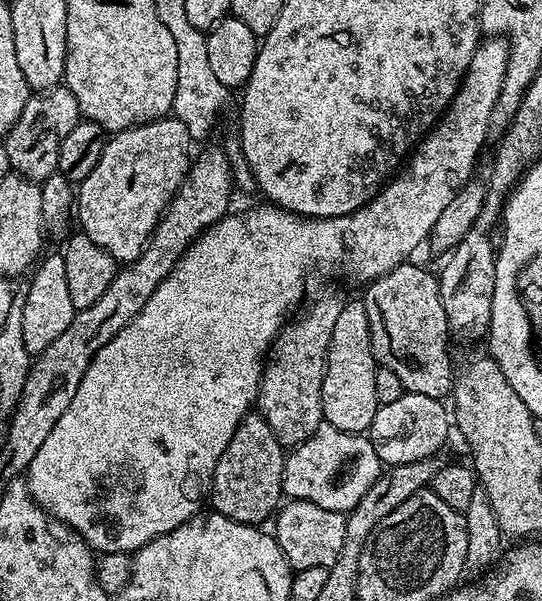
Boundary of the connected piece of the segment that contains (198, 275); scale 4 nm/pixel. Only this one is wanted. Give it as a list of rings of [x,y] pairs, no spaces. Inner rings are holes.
[[[488,38],[477,47],[468,72],[460,82],[459,90],[448,103],[448,111],[432,125],[432,131],[416,145],[414,151],[407,157],[406,163],[399,169],[398,175],[389,180],[380,189],[380,193],[370,203],[363,204],[358,211],[345,216],[297,216],[295,212],[277,208],[268,202],[260,202],[257,208],[248,208],[245,212],[233,211],[222,217],[217,224],[206,228],[201,236],[197,236],[192,241],[192,245],[180,255],[180,261],[160,283],[158,290],[150,294],[146,306],[142,306],[140,313],[126,327],[118,330],[118,334],[114,334],[114,338],[110,338],[110,342],[106,342],[102,350],[98,350],[86,374],[82,374],[82,382],[78,382],[78,391],[74,393],[70,406],[66,406],[66,414],[62,414],[62,418],[54,422],[54,430],[50,430],[50,434],[46,434],[46,442],[38,446],[38,454],[34,454],[26,473],[26,483],[37,506],[67,524],[69,528],[73,528],[87,542],[89,548],[100,554],[105,552],[134,554],[154,538],[182,526],[182,522],[186,522],[201,511],[212,491],[214,470],[218,466],[218,458],[222,450],[230,446],[230,438],[234,438],[242,418],[253,411],[257,403],[260,395],[260,377],[264,375],[264,365],[270,345],[289,319],[288,312],[295,313],[301,307],[300,299],[304,296],[304,283],[308,280],[308,272],[317,268],[320,272],[333,272],[344,280],[357,280],[361,286],[367,286],[397,268],[399,264],[413,259],[412,251],[419,244],[423,245],[427,241],[428,235],[432,233],[434,222],[438,222],[438,218],[442,215],[442,210],[446,210],[446,206],[454,202],[454,194],[458,194],[458,190],[476,170],[482,156],[480,147],[483,146],[484,138],[492,128],[492,111],[498,102],[498,94],[506,78],[508,50],[508,42],[504,38]]]

